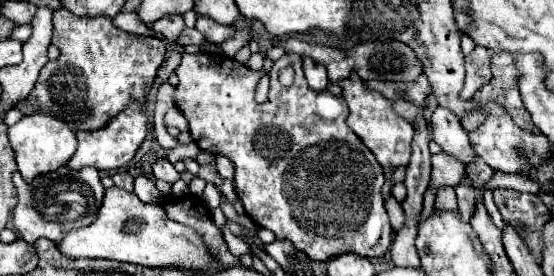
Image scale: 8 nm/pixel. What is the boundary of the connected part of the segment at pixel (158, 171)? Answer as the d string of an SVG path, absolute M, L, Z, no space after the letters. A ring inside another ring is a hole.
M157 160L153 164L153 176L157 180L165 180L169 184L173 184L173 182L177 182L181 178L181 174L173 168L173 164L169 160Z

